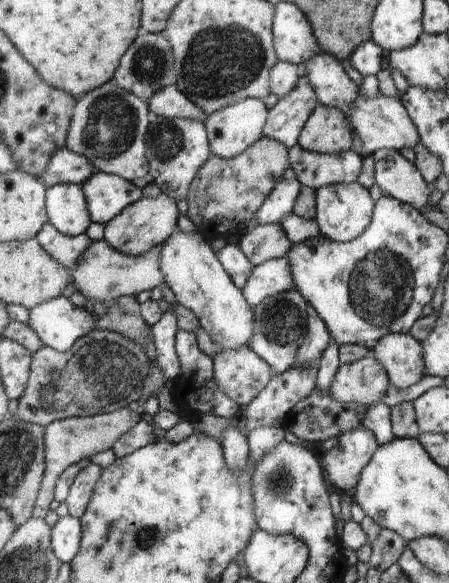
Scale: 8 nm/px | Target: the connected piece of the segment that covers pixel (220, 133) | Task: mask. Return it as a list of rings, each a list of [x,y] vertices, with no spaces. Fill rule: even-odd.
[[[255,98],[240,100],[236,104],[230,104],[221,111],[209,114],[203,122],[208,130],[209,144],[212,147],[212,154],[225,158],[236,159],[248,147],[257,143],[264,134],[265,124],[268,122],[269,111],[264,102]]]

